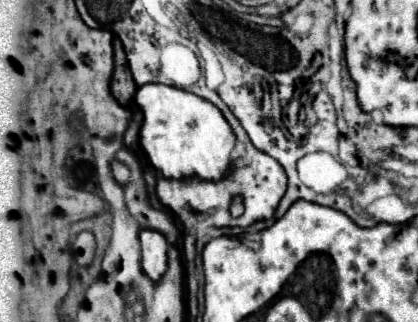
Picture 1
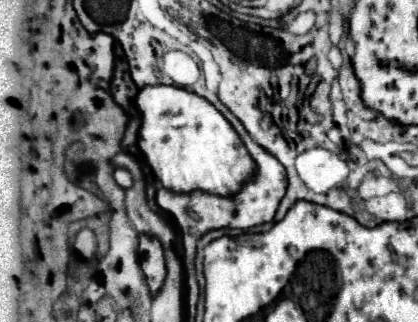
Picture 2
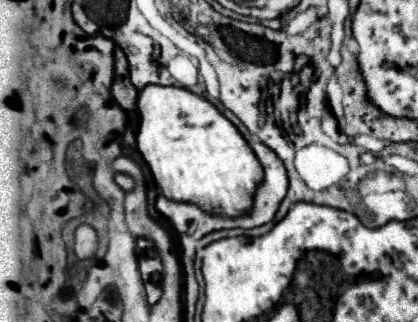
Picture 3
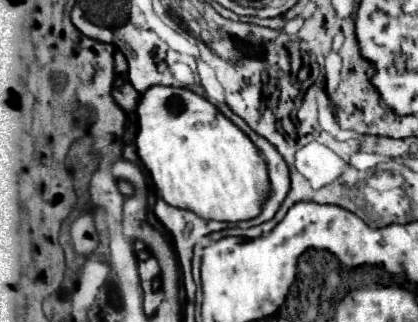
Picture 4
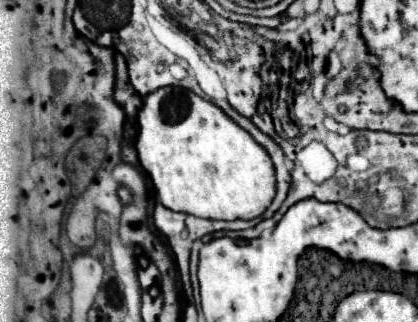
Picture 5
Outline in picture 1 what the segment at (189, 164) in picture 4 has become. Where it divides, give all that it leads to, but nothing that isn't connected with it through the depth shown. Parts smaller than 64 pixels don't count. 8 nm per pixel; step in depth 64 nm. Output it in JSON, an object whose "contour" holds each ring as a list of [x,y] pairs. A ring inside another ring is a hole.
{"contour":[[[166,84],[140,86],[136,92],[136,102],[144,114],[140,144],[148,154],[150,164],[162,178],[200,178],[206,182],[220,182],[232,172],[230,152],[234,150],[236,136],[222,112],[212,102]]]}

